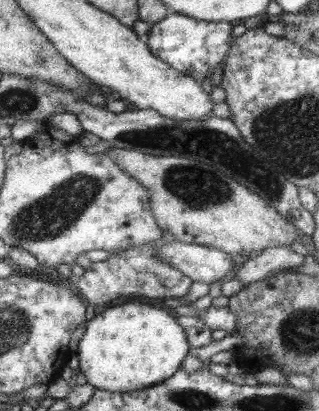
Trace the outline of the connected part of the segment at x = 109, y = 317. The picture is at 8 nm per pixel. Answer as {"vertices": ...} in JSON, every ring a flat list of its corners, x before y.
{"vertices":[[128,302,106,308,83,328,77,343,78,369,96,390,133,392,164,383,181,367,189,343,182,324,165,309]]}

